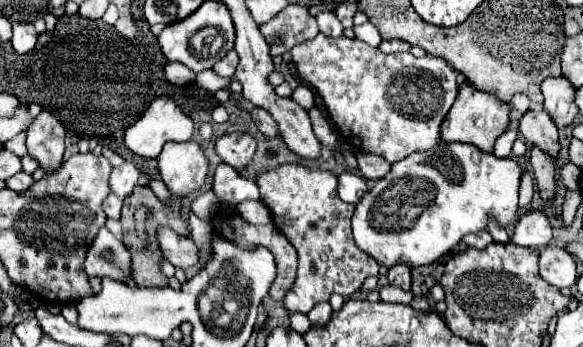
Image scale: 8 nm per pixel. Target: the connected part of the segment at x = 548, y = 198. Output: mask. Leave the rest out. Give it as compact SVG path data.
M538 146L530 150L530 162L532 162L532 172L536 178L536 186L540 190L540 198L544 204L550 204L556 196L556 178L554 178L554 162L546 152L542 152Z

